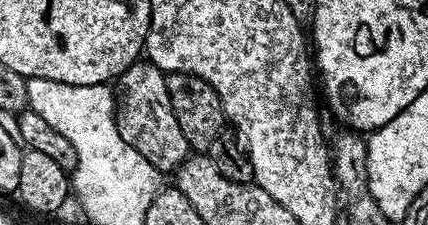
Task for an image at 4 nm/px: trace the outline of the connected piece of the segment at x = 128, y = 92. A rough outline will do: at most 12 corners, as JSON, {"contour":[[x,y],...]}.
{"contour":[[136,60],[118,79],[117,121],[153,168],[189,147],[167,74]]}

